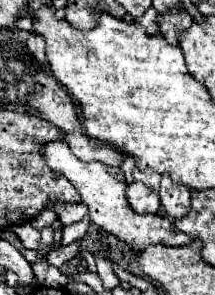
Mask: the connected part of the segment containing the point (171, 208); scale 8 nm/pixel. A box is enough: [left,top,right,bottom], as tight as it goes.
[159,173,191,217]

